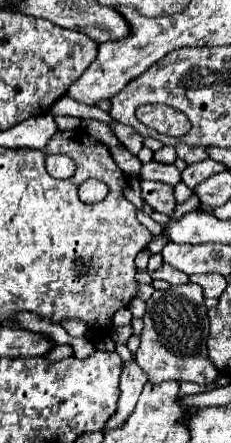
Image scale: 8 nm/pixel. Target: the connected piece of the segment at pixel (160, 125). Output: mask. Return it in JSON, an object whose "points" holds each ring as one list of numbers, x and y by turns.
{"points":[[161,104,143,105,136,110,135,115,141,123,161,134,182,137,190,131,190,121,174,107]]}

